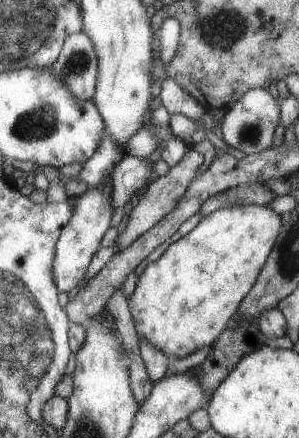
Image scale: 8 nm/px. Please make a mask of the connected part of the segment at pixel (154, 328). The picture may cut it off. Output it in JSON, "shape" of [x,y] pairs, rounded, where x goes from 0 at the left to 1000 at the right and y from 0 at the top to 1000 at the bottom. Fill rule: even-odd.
{"shape":[[[799,466],[679,493],[629,534],[565,555],[535,589],[502,600],[462,632],[455,658],[428,683],[465,776],[522,790],[542,808],[582,822],[622,817],[686,790],[709,790],[763,749],[803,699],[799,689],[856,648],[943,514],[940,491],[893,468]]]}

